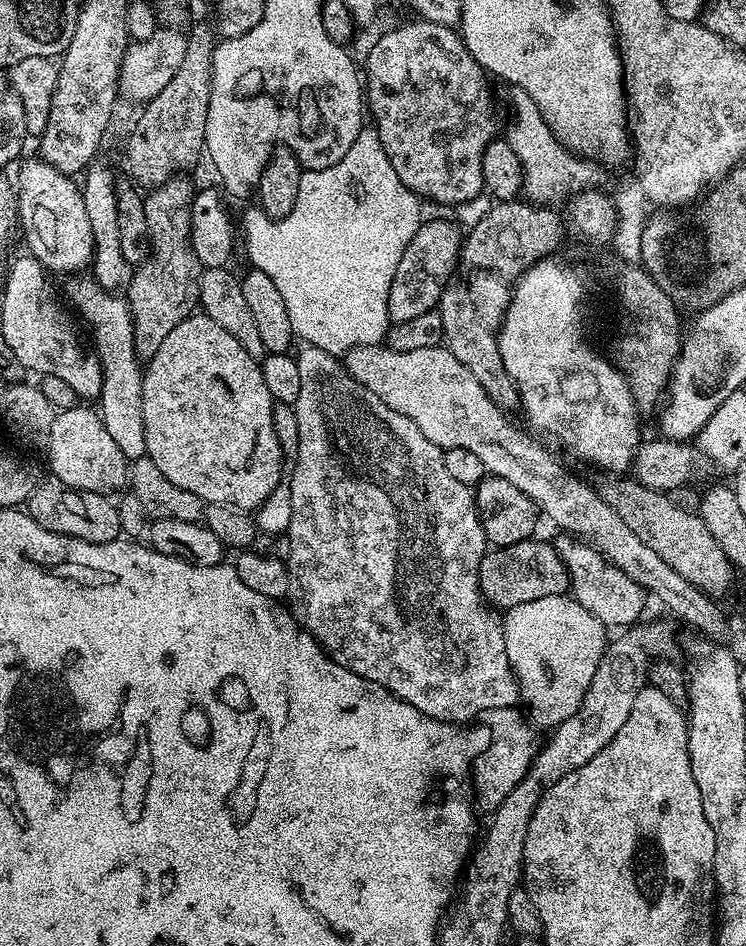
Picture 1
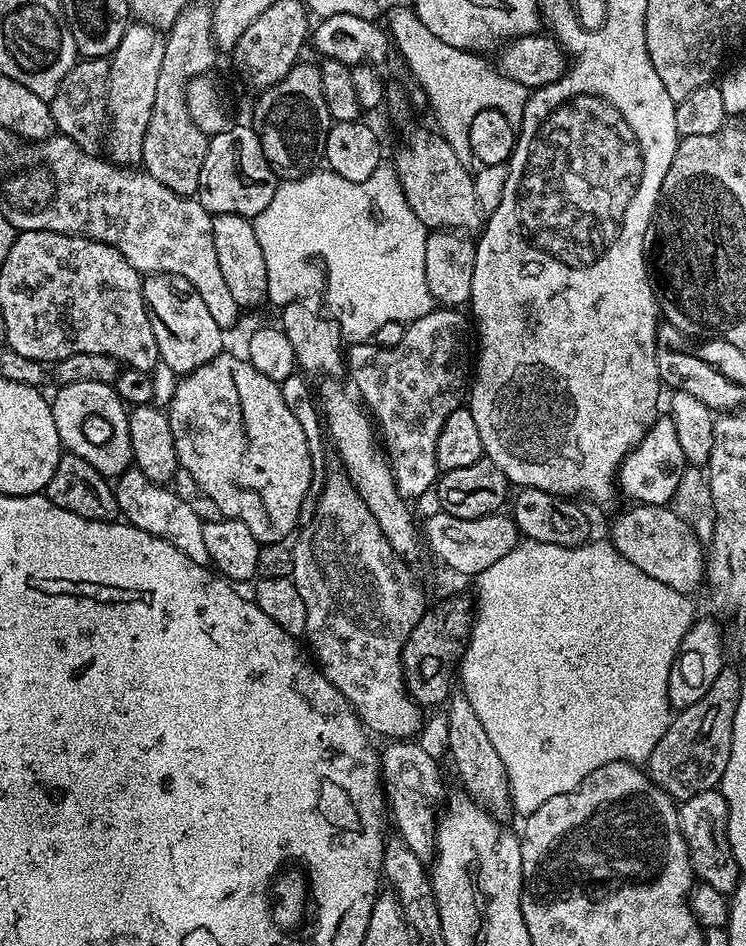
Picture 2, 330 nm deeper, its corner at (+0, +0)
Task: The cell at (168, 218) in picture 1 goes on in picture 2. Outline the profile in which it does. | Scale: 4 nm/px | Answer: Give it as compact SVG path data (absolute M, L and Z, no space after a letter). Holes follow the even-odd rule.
M189 3L188 9L172 24L167 31L162 54L162 70L158 70L158 94L154 98L154 110L150 110L150 126L146 126L146 138L142 142L142 168L148 175L153 176L166 190L172 190L179 196L195 197L200 190L200 175L202 162L206 162L209 137L195 125L187 106L186 93L189 81L197 76L205 75L216 64L218 49L210 35L212 14L211 3Z

